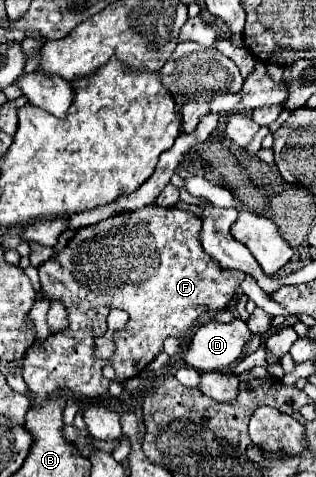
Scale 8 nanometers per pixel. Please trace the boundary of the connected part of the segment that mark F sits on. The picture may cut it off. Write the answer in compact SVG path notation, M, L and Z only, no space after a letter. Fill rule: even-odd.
M145 206L133 212L121 212L117 216L101 220L99 224L79 228L59 254L51 256L39 266L39 280L43 292L45 296L49 296L49 300L61 300L65 304L69 314L69 326L65 332L51 334L43 342L33 344L23 358L23 380L29 388L31 406L37 406L43 400L51 398L59 388L69 388L71 392L87 398L105 396L111 380L103 376L103 366L113 366L115 380L119 382L135 378L141 374L141 370L147 368L147 364L153 362L155 356L163 352L165 338L185 338L185 334L191 330L193 322L201 314L223 310L229 304L245 274L215 264L215 260L211 260L211 256L207 256L201 248L199 228L201 218L193 212L183 212L175 206ZM111 308L127 310L129 322L123 330L113 332L113 356L107 360L97 360L95 338L107 332L107 314Z

